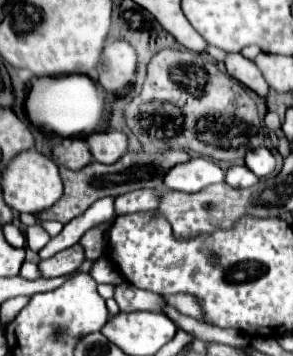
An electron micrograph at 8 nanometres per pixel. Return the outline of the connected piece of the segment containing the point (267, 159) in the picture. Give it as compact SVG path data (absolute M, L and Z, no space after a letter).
M259 147L259 149L253 149L251 153L247 153L245 165L247 165L257 177L267 177L267 175L273 173L273 169L275 169L275 157L271 155L271 151L269 151L267 147Z

